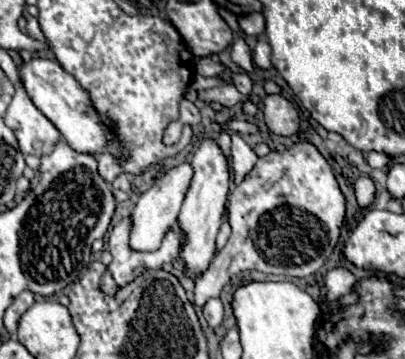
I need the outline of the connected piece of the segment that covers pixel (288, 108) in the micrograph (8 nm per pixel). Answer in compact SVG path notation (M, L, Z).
M266 94L264 120L268 128L280 136L292 136L300 126L298 110L282 94Z

